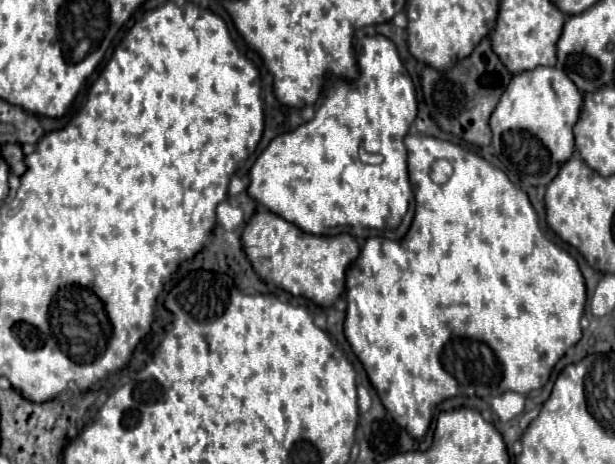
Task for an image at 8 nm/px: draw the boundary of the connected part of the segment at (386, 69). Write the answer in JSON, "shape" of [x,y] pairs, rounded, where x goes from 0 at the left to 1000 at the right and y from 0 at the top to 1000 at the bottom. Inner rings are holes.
{"shape":[[[593,75],[577,88],[577,123],[584,162],[571,179],[574,192],[561,192],[554,166],[535,170],[535,188],[525,200],[525,222],[512,239],[512,256],[486,269],[480,282],[450,291],[418,338],[402,377],[402,416],[437,455],[509,506],[567,502],[587,515],[629,511],[646,519],[662,502],[675,459],[672,407],[662,377],[662,321],[655,308],[665,269],[678,252],[675,192],[636,84],[623,75]],[[587,325],[597,334],[620,334],[623,347],[603,356],[587,343]]]}

